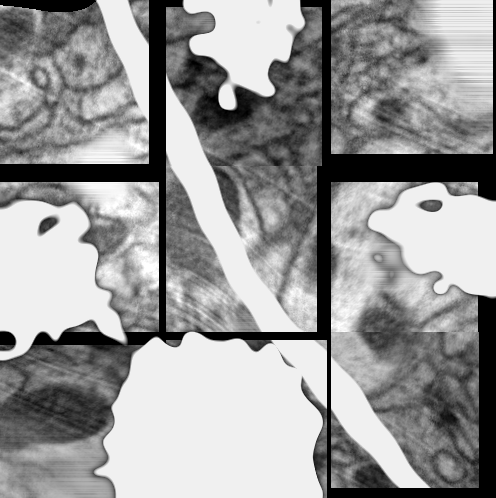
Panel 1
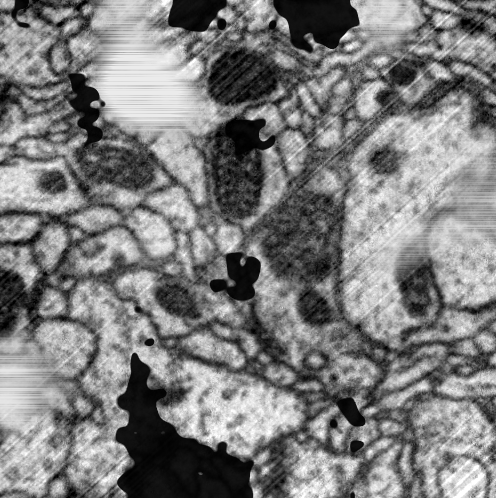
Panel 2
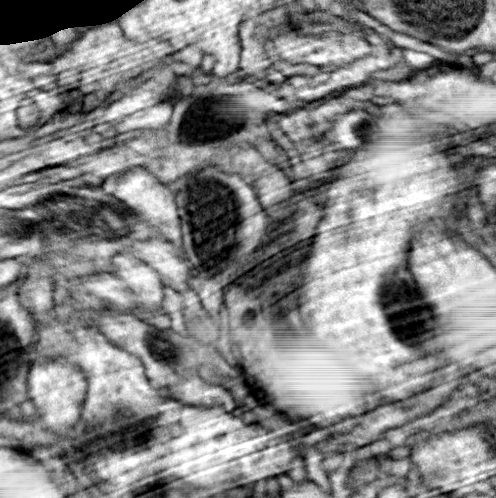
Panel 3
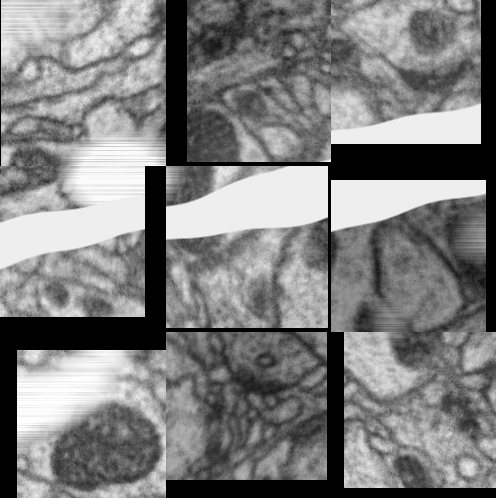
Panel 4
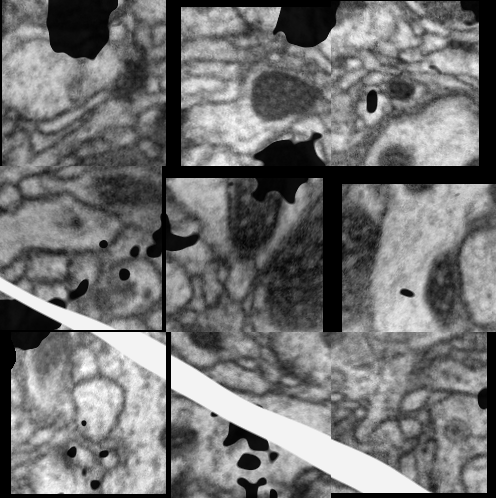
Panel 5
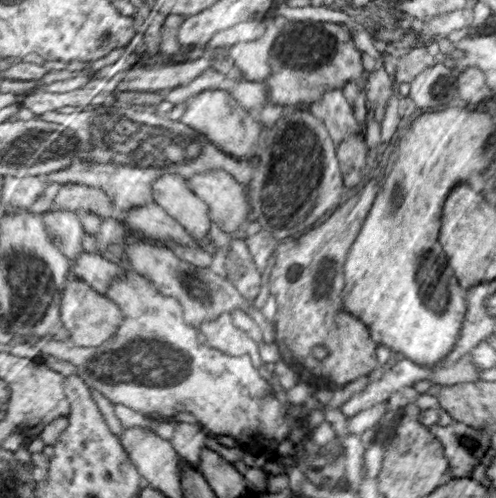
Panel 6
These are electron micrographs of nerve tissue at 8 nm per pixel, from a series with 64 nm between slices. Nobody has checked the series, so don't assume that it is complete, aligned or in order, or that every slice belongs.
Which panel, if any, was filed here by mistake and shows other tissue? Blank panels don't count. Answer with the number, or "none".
none

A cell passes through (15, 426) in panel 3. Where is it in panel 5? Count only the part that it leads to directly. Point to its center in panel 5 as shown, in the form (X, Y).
(40, 437)

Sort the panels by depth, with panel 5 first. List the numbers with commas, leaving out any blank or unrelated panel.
5, 2, 3, 6, 1, 4

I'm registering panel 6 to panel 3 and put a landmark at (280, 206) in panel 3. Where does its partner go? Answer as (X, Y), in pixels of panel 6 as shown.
(353, 169)

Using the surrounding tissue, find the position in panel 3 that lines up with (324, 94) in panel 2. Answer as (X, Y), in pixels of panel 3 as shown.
(295, 127)

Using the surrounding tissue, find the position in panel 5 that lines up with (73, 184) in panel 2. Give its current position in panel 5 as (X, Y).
(89, 220)

